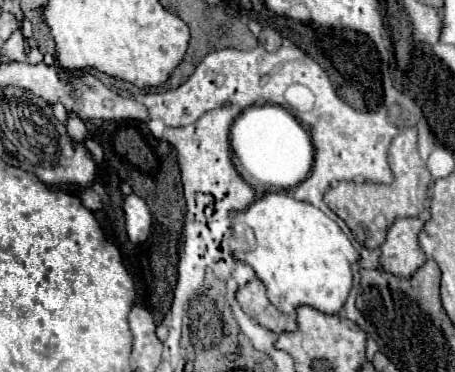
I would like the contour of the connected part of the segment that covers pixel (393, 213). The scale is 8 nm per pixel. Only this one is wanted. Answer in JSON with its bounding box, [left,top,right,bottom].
[325,127,431,249]

